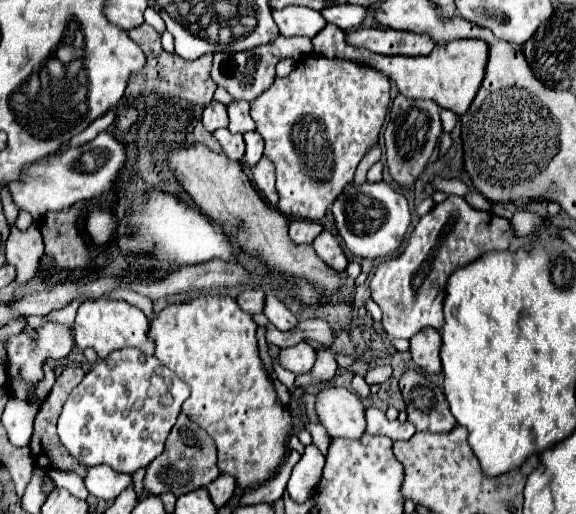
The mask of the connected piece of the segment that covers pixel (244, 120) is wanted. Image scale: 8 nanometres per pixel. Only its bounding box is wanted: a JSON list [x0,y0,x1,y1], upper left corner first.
[227,102,255,134]

